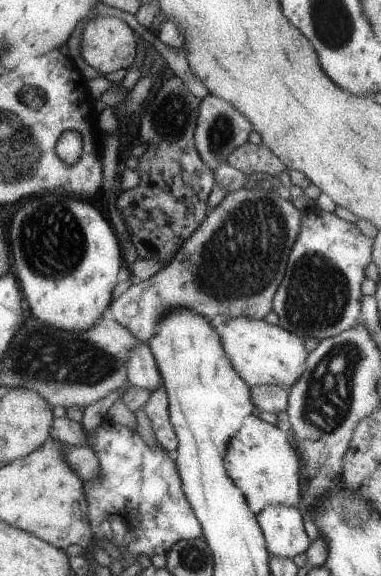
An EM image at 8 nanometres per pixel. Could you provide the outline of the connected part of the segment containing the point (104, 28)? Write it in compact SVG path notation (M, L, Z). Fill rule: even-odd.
M115 17L87 20L80 45L83 60L102 75L129 68L137 48L131 27Z

